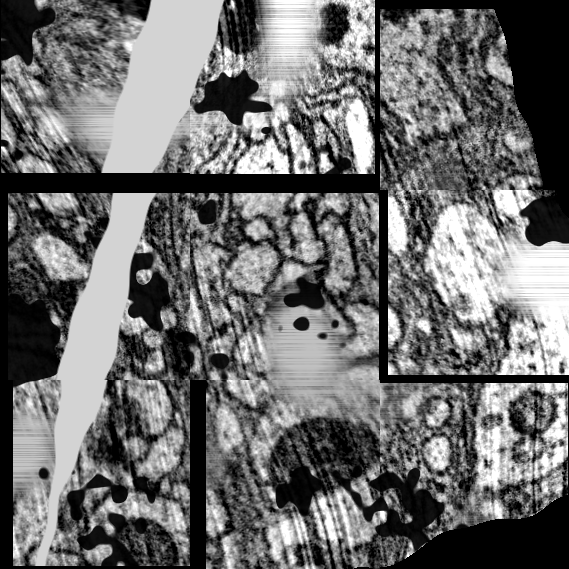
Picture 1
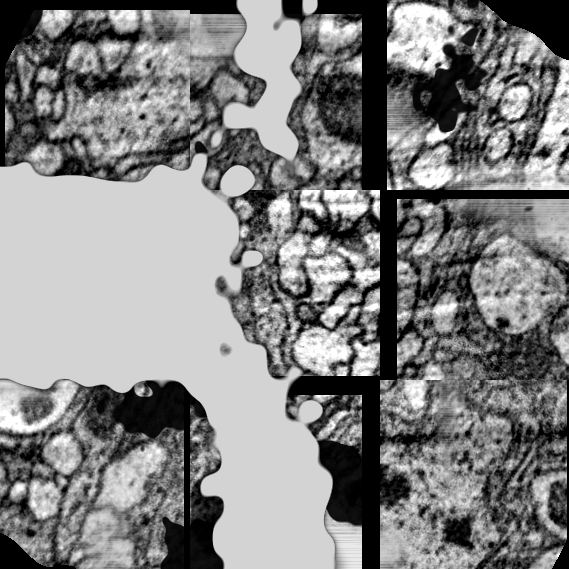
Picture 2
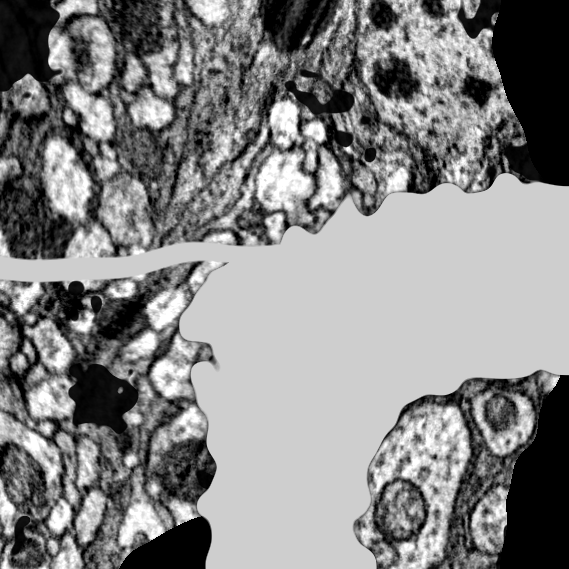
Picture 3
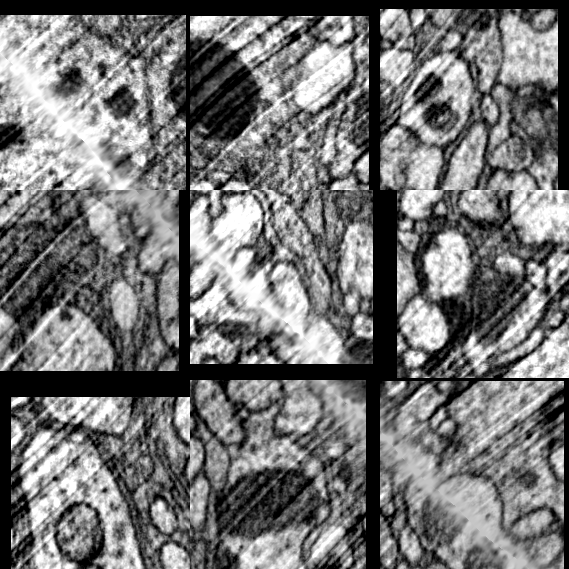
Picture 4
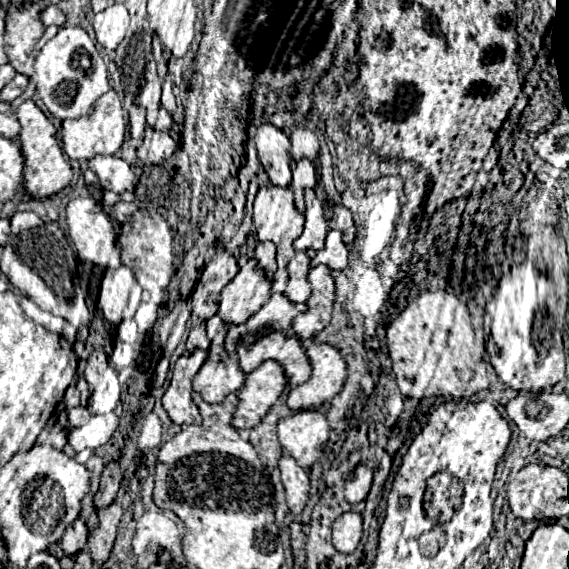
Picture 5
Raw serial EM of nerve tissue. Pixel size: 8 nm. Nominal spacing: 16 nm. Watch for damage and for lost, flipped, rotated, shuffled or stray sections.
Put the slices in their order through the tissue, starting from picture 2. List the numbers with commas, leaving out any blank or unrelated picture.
2, 3, 4, 5, 1

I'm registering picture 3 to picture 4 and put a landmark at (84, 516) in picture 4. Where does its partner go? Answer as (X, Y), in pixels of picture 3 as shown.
(397, 492)

